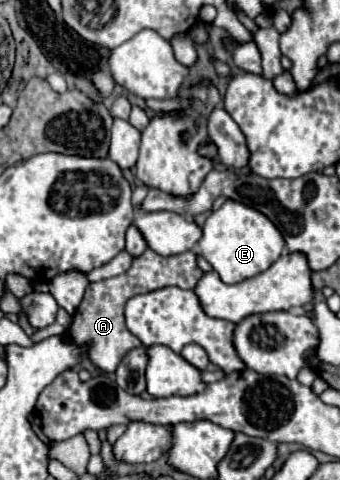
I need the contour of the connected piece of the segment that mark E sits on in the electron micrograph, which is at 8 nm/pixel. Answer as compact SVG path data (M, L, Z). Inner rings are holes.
M228 199L218 211L212 211L202 227L202 239L196 251L218 271L224 283L240 283L266 271L284 251L284 239L276 225L260 211Z

